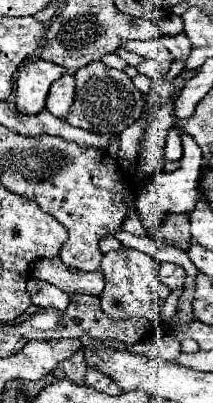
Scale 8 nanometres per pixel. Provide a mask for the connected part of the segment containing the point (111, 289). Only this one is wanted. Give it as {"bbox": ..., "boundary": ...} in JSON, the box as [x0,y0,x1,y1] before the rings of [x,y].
{"bbox":[100,247,170,319],"boundary":[[[122,247],[116,251],[110,251],[104,255],[100,263],[100,271],[104,275],[104,291],[100,295],[102,299],[102,311],[112,319],[126,319],[126,317],[148,317],[154,319],[162,313],[164,301],[170,295],[170,289],[160,283],[158,275],[158,263],[152,255]]]}

